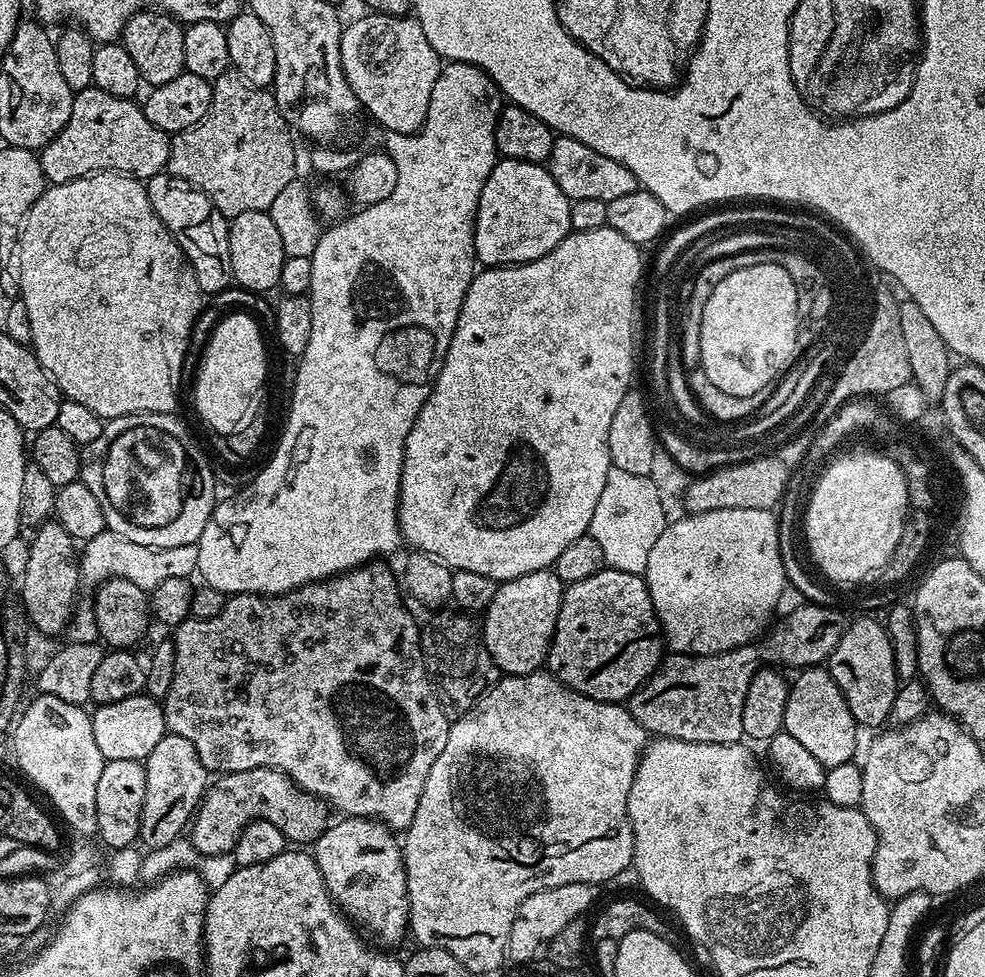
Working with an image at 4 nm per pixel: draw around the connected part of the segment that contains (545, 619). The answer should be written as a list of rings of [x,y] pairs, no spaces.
[[[543,568],[534,570],[530,574],[522,574],[513,580],[503,581],[497,587],[494,602],[490,602],[487,612],[483,613],[482,631],[486,646],[501,673],[509,676],[525,676],[531,672],[539,672],[545,667],[548,659],[548,647],[552,644],[552,635],[558,622],[558,610],[562,606],[565,587],[552,568]]]

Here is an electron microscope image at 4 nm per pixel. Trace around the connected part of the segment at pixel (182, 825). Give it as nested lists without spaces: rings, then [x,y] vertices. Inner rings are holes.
[[[168,732],[154,750],[150,750],[148,757],[142,762],[146,770],[146,802],[140,819],[139,843],[145,844],[145,849],[161,848],[170,842],[181,839],[186,829],[191,825],[196,809],[200,807],[200,801],[204,799],[205,791],[210,783],[210,773],[202,766],[202,758],[198,758],[198,750],[186,742],[178,734]]]

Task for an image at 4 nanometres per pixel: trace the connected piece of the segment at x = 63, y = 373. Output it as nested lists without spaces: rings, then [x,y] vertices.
[[[93,172],[91,176],[83,176],[65,184],[48,184],[38,202],[30,206],[24,226],[20,229],[18,275],[19,299],[24,301],[26,314],[30,314],[30,347],[36,353],[40,365],[60,389],[63,399],[82,402],[86,410],[94,410],[94,414],[98,414],[105,422],[119,416],[133,416],[139,412],[177,411],[176,403],[180,400],[180,375],[184,372],[184,355],[188,352],[188,339],[192,336],[192,327],[200,316],[202,293],[192,263],[184,257],[183,250],[170,234],[170,230],[166,230],[162,218],[154,214],[147,187],[141,181],[122,172]]]

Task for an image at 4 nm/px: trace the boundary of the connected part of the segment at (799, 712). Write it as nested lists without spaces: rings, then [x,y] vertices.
[[[824,666],[805,668],[797,671],[795,676],[791,681],[786,698],[783,731],[788,732],[791,737],[799,741],[803,748],[810,750],[810,753],[814,754],[815,758],[818,758],[818,761],[827,769],[849,763],[855,757],[852,755],[856,752],[858,725],[854,714],[850,714],[850,706],[846,706],[846,698],[842,694],[842,690],[838,690],[838,682],[834,682],[832,673]]]

